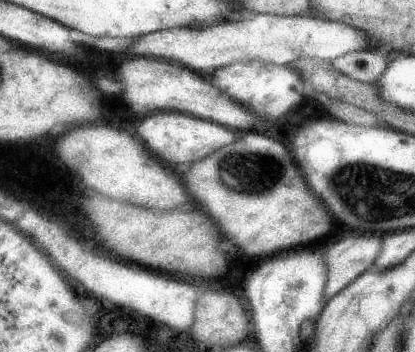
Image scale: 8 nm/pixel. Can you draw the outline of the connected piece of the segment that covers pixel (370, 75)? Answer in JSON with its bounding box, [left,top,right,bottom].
[332,49,389,83]

